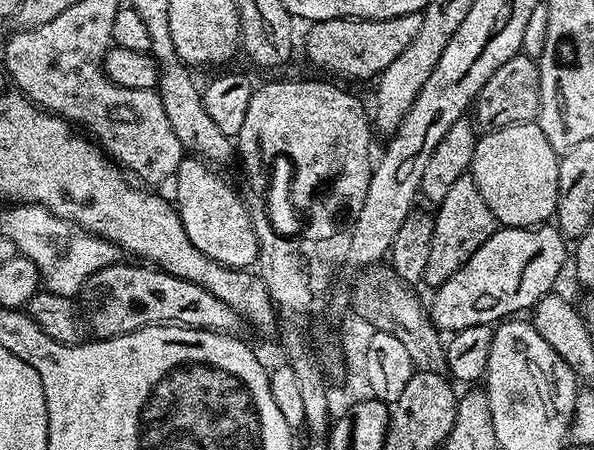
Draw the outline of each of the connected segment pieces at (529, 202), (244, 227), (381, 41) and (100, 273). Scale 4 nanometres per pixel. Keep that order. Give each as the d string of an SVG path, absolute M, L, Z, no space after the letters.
M525 122L485 131L477 139L470 174L486 206L490 206L497 225L506 228L534 228L551 221L556 215L559 165L560 156L554 150L554 146L550 146L546 134L542 134L539 123Z
M186 158L174 177L174 207L192 245L202 250L206 258L227 268L251 269L258 254L258 238L245 197L240 197L216 172L219 171L215 167L199 158Z
M422 12L402 14L398 18L385 20L351 20L334 18L317 20L307 25L308 33L304 36L304 52L312 64L322 68L323 73L345 76L348 80L368 80L379 77L381 72L414 42L422 27Z
M117 262L98 270L87 281L85 281L78 300L82 305L82 311L87 327L91 335L96 338L107 338L110 336L121 336L127 332L133 332L139 328L145 328L148 324L182 324L190 328L208 328L211 332L226 332L229 334L239 333L242 325L242 317L222 298L214 298L210 290L203 288L201 284L195 284L189 280L178 278L174 274L165 272L156 266L142 266L136 264L124 264Z

